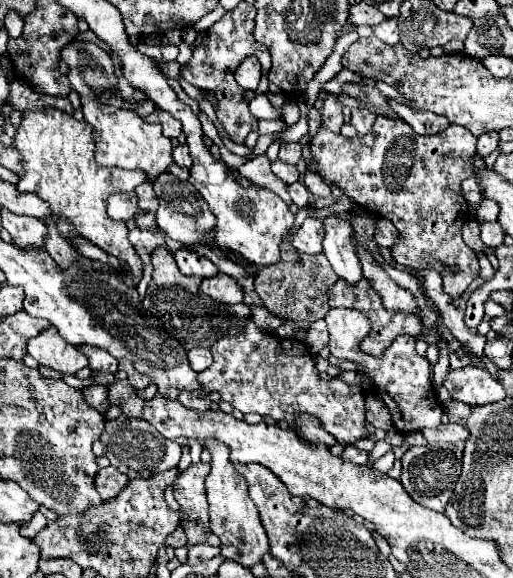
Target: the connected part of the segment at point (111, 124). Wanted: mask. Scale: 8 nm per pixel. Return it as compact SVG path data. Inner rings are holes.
M71 40L61 52L61 60L69 66L67 78L71 82L71 88L81 96L85 122L93 126L99 164L121 166L127 170L141 168L147 172L149 180L155 180L161 172L167 172L167 166L173 162L171 140L163 136L159 124L149 124L135 110L123 108L125 100L119 94L119 78L115 74L111 56L93 42Z

